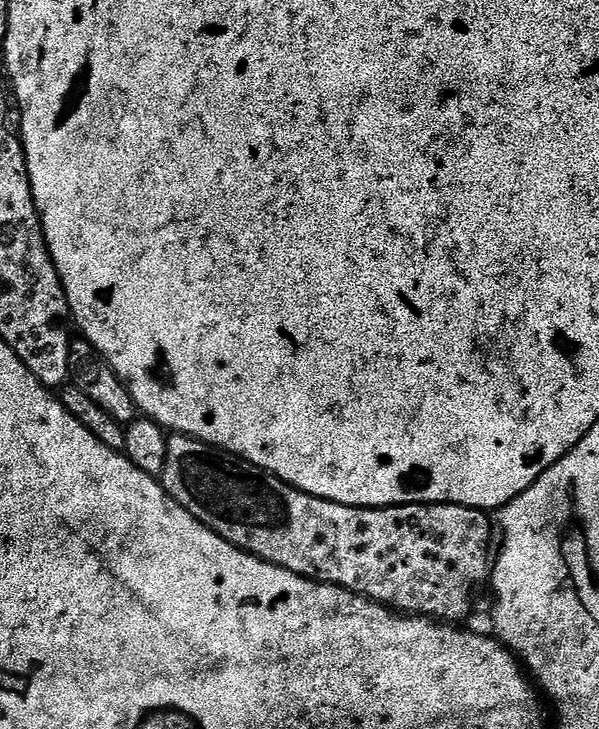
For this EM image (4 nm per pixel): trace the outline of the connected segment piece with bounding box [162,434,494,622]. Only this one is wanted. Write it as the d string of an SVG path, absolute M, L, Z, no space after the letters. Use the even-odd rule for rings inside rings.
M172 434L168 437L168 453L166 454L166 466L162 473L162 483L167 490L168 495L174 497L182 507L188 508L190 514L194 514L194 518L198 518L198 522L202 522L207 528L212 528L222 538L226 538L234 546L238 546L243 552L252 552L258 558L263 560L269 560L271 564L281 564L286 570L298 573L299 576L311 576L315 579L322 580L326 584L336 584L339 588L348 588L351 592L357 592L359 596L367 596L369 600L374 600L378 604L383 604L386 608L391 608L401 614L411 614L414 616L422 616L425 618L431 618L433 620L439 620L441 622L460 622L460 619L467 614L472 608L472 599L476 596L476 591L480 587L487 585L490 580L490 573L494 563L494 548L492 552L492 528L494 532L494 524L487 520L485 513L478 508L467 508L461 504L398 504L395 508L351 508L345 504L336 504L333 500L320 500L316 496L310 495L308 492L303 492L300 488L294 487L292 484L288 484L282 478L278 478L272 472L266 471L265 468L259 468L251 464L249 460L244 460L241 456L235 456L233 452L221 452L219 448L212 447L211 444L202 442L201 440L194 439L193 436L181 436L179 434Z

